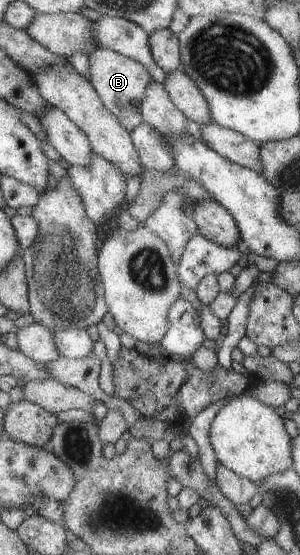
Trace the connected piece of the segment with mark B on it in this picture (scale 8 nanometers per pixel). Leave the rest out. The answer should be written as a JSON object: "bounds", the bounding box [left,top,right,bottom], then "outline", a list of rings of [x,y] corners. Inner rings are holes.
{"bounds":[88,49,150,133],"outline":[[[93,49],[88,55],[89,84],[95,90],[102,105],[118,120],[121,128],[128,133],[142,122],[140,104],[144,97],[150,76],[145,67],[131,58],[124,57],[109,49]]]}

